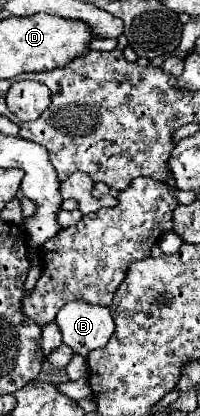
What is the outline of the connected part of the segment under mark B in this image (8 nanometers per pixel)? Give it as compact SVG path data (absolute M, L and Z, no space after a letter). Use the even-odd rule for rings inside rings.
M86 301L66 303L56 315L56 325L62 331L62 341L82 357L88 357L94 349L102 349L114 333L110 309Z

